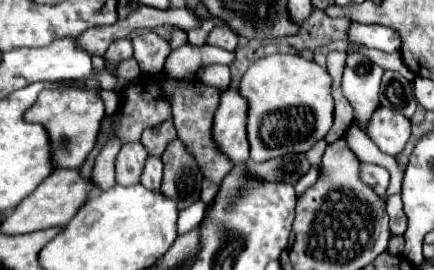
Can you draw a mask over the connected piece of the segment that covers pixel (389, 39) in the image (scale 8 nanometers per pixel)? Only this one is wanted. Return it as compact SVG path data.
M349 23L349 31L347 31L349 39L353 43L365 45L365 47L373 47L385 53L397 53L399 51L399 35L395 35L395 31L391 31L389 27L383 25L365 25L365 23Z

